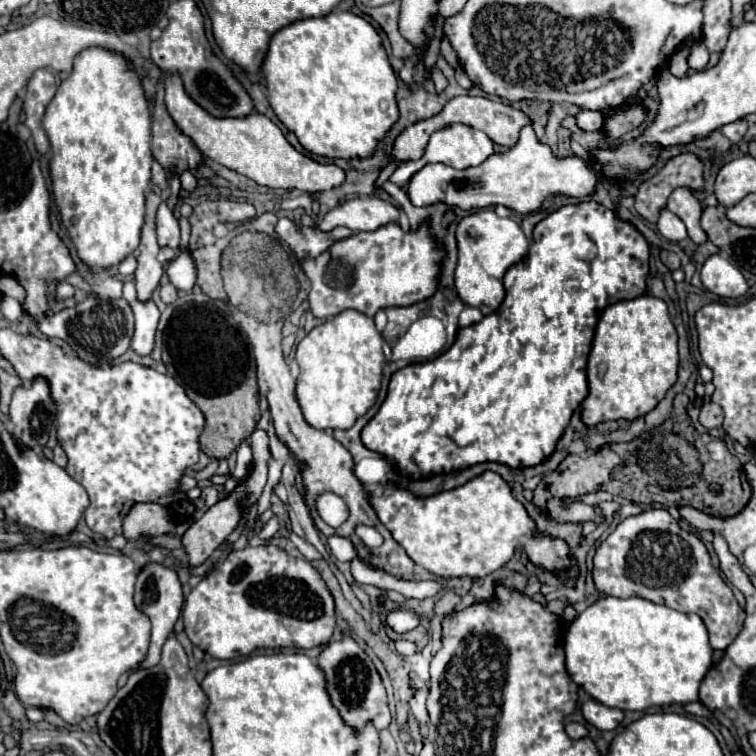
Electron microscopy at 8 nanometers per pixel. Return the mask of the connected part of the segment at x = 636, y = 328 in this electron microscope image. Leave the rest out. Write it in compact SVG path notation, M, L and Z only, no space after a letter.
M639 296L633 300L621 300L617 304L607 306L597 322L595 336L591 342L589 362L587 362L587 382L589 382L589 396L583 400L581 418L587 426L595 426L605 420L633 420L651 412L659 400L665 396L669 386L675 384L678 378L679 353L678 335L667 304L655 296Z

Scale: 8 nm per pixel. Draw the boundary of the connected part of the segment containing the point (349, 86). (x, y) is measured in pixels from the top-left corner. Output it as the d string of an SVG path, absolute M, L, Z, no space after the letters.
M333 10L323 18L297 20L273 34L267 58L263 62L263 78L269 90L269 102L277 118L297 136L299 144L311 154L323 158L371 158L377 144L399 120L397 110L397 78L387 60L387 52L375 28L345 10Z

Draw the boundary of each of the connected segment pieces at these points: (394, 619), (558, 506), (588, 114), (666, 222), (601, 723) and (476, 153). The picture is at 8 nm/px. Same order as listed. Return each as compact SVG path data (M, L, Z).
M395 610L387 616L387 626L391 626L397 634L409 632L419 624L419 618L411 610Z
M551 498L551 500L547 500L547 512L559 524L583 524L589 520L593 520L595 524L601 524L605 520L601 514L595 512L595 508L591 508L579 500L565 504L559 498Z
M581 110L577 114L577 124L585 132L597 132L603 126L603 116L601 112L591 112L591 110Z
M669 210L661 212L657 228L659 228L659 232L663 234L663 237L670 241L679 242L688 237L683 221Z
M593 698L581 704L581 712L583 712L583 718L599 730L615 730L623 720L621 710L607 708L605 704L599 704Z
M451 124L447 128L441 128L437 132L431 134L429 138L429 144L425 148L425 154L419 158L419 160L413 160L413 162L405 162L401 164L393 176L389 178L391 182L399 184L399 186L405 186L409 182L409 178L419 172L425 164L431 164L431 162L443 162L447 166L453 166L457 170L463 170L463 168L469 168L469 166L479 166L483 160L487 160L487 156L491 156L495 150L493 150L493 142L481 132L481 130L475 130L467 124Z

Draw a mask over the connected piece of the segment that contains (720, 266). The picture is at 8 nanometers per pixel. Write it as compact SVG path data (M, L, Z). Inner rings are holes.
M713 254L705 260L701 270L701 282L709 292L721 298L743 296L749 288L743 274L720 254Z

